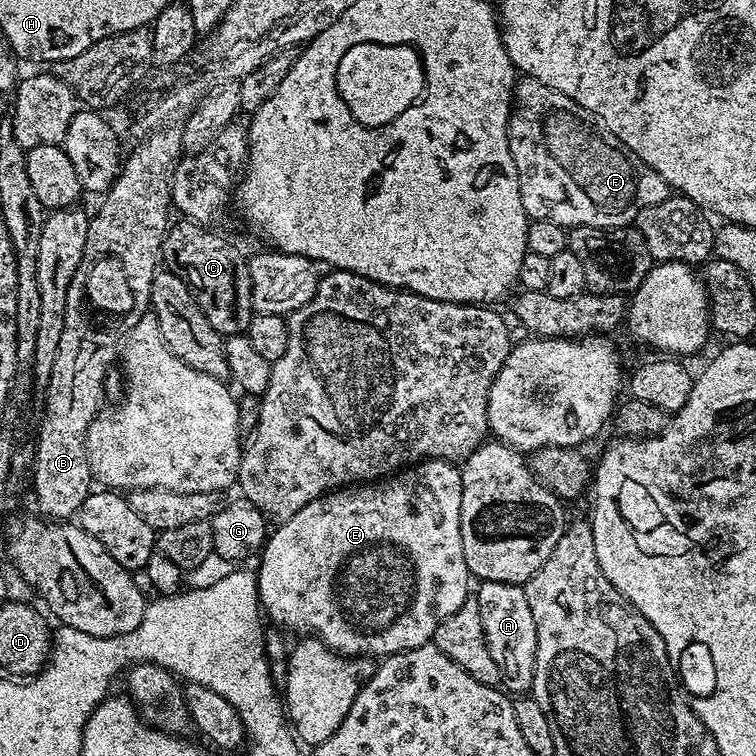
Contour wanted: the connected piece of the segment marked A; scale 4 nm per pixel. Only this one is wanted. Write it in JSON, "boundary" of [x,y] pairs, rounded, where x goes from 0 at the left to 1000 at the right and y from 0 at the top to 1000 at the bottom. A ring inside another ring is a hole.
{"boundary":[[[652,767],[634,769],[632,776],[635,779],[627,783],[628,796],[638,812],[638,833],[643,839],[648,865],[653,865],[661,882],[665,909],[673,917],[702,917],[709,885],[709,829],[692,776]]]}

